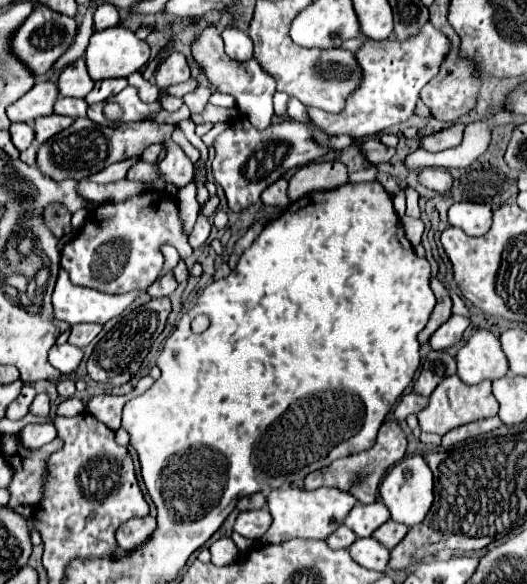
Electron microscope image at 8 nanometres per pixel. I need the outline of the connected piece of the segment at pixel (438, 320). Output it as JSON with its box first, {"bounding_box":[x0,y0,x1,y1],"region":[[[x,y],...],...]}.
{"bounding_box":[419,277,451,343],"region":[[[437,277],[431,279],[431,289],[433,289],[433,293],[437,297],[437,305],[435,305],[435,309],[431,313],[431,319],[429,319],[427,327],[419,333],[419,343],[429,343],[431,335],[437,331],[437,327],[441,327],[451,317],[451,297],[449,297],[449,291],[443,287],[443,283]]]}

